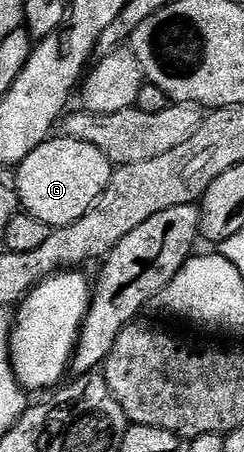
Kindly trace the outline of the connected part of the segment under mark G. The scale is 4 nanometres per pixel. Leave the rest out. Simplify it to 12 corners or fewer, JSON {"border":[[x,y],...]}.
{"border":[[51,137],[16,167],[21,209],[51,228],[84,217],[115,167]]}

